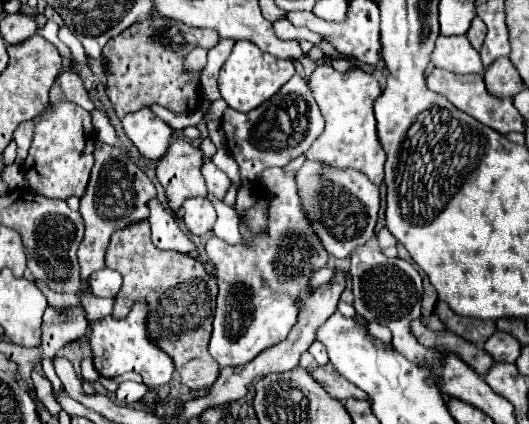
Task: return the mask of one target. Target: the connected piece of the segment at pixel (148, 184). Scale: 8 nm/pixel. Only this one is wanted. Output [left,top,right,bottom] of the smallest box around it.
[78,143,156,283]

